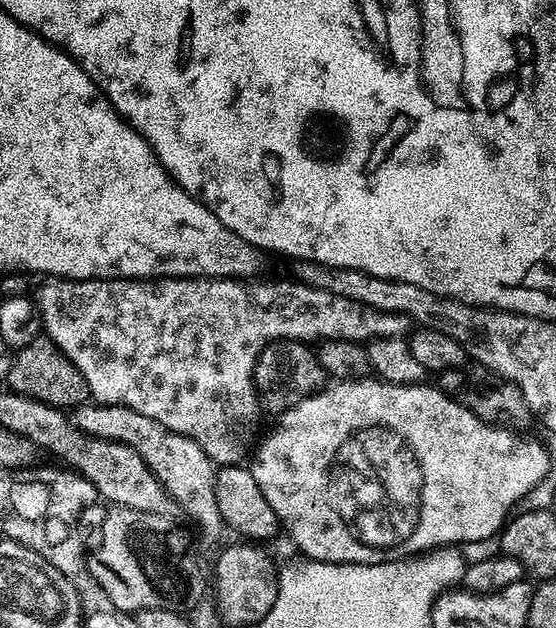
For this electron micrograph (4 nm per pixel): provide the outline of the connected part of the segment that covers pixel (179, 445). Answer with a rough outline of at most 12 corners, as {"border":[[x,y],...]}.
{"border":[[86,403],[88,437],[131,447],[207,533],[223,529],[215,466],[191,439],[122,405]]}

